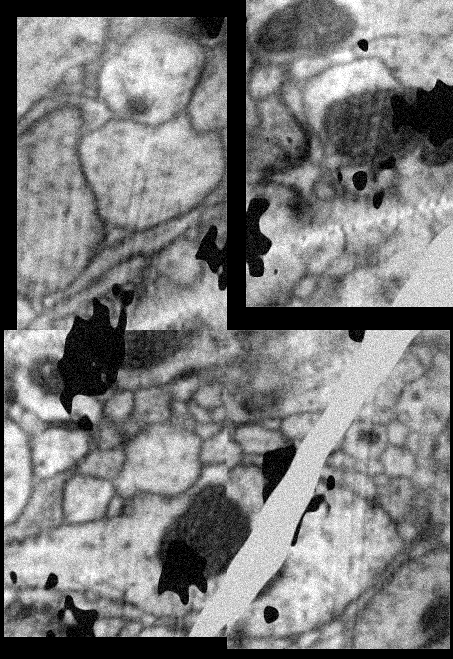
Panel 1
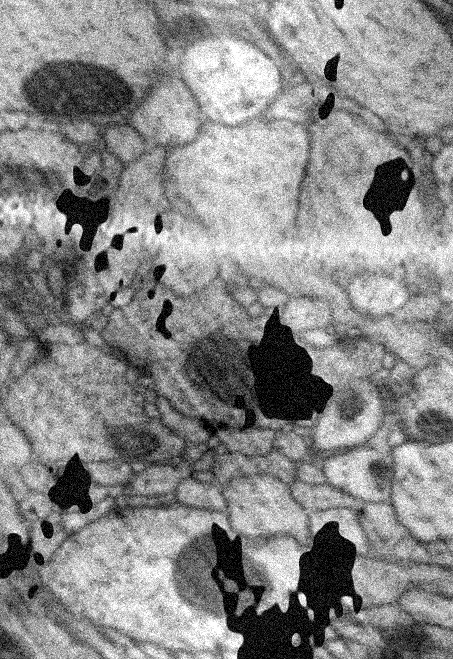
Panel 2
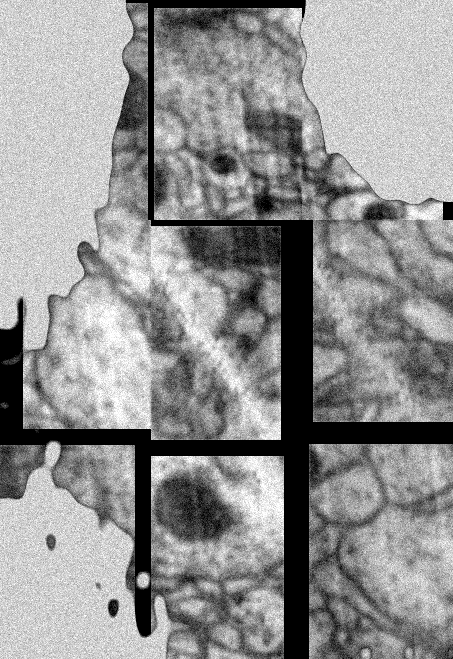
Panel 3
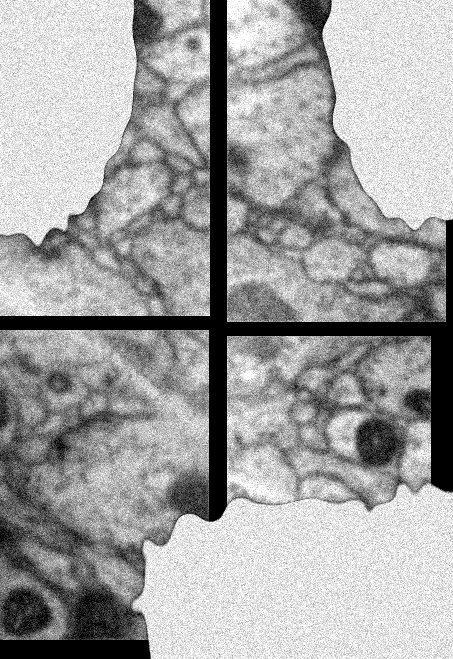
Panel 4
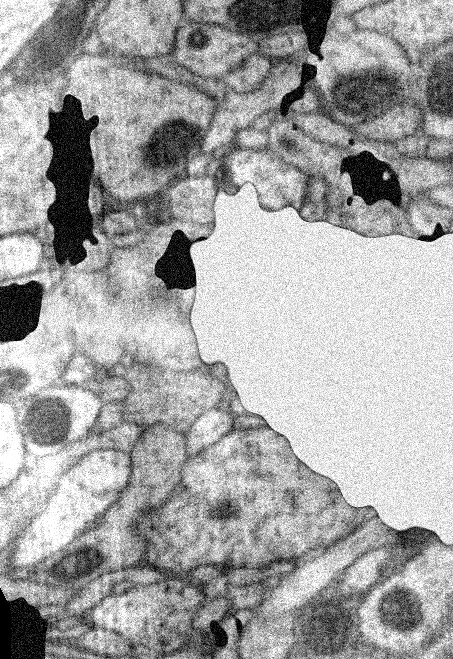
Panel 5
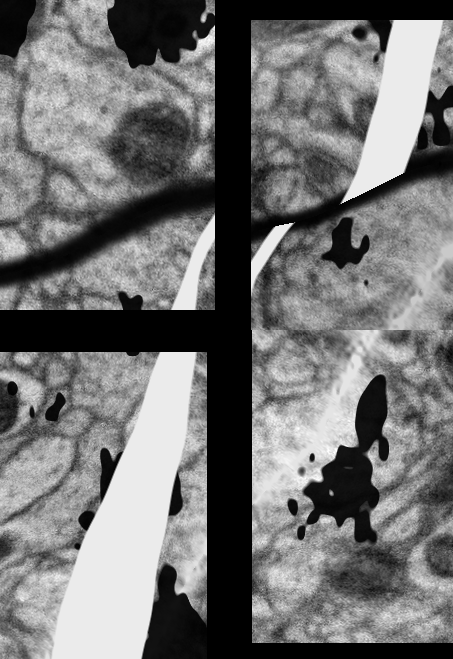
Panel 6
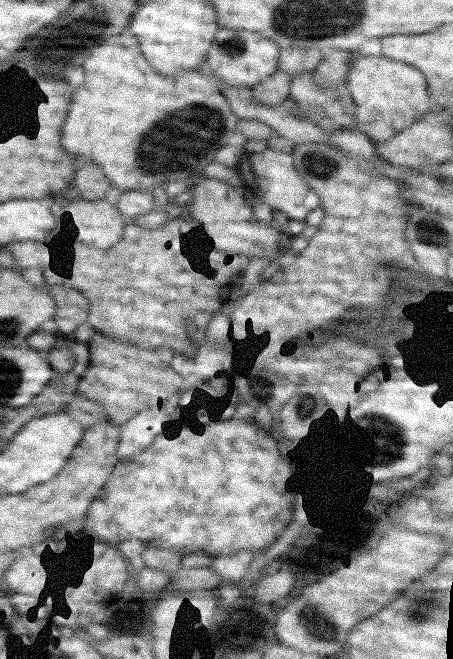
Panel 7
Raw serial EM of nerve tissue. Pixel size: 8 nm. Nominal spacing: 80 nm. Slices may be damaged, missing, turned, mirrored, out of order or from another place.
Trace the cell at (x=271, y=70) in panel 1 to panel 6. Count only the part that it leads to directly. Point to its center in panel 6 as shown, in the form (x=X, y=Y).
(x=265, y=91)

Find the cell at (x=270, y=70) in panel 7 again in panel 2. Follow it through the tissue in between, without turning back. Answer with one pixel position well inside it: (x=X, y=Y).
(x=169, y=116)

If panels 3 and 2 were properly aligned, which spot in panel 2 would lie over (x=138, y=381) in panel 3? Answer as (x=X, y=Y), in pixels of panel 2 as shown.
(x=408, y=227)

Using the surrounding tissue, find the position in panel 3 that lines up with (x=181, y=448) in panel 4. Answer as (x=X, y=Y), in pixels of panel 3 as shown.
(x=175, y=463)

